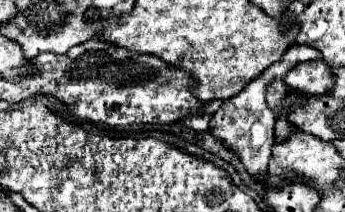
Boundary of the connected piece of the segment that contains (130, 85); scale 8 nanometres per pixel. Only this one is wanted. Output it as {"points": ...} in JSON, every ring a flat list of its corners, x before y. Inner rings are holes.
{"points":[[90,39,80,43,78,47,68,49,62,55,54,53,40,53,34,59,34,65,38,67,38,73,24,77,30,79,26,85,26,97,36,95,54,95,60,101,68,105,68,109,80,117,94,123,106,123,106,125,140,125,140,123,174,123,184,119,190,113,200,113,204,103,194,97,194,85,190,81,190,75,180,69,170,69,162,59,154,55,138,55,128,49,116,47,116,45,104,45,104,41]]}

